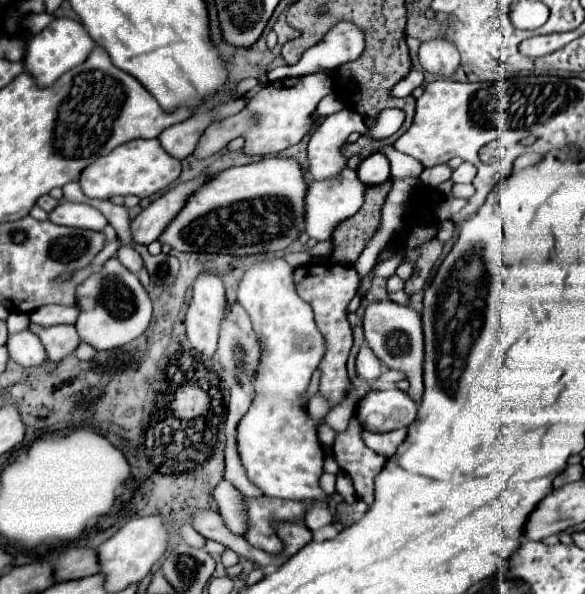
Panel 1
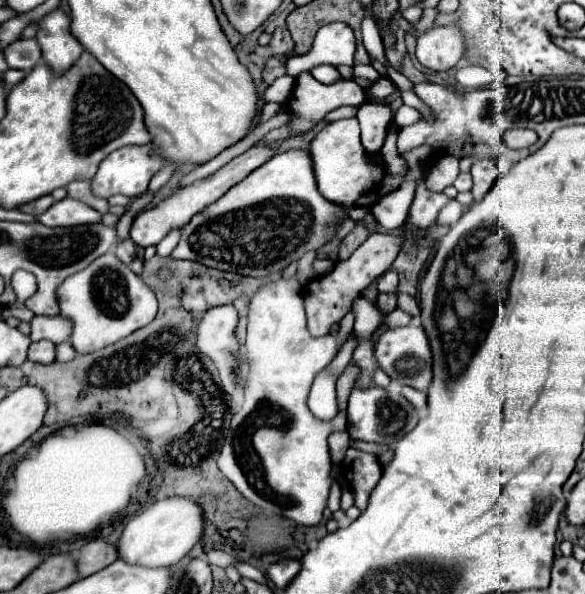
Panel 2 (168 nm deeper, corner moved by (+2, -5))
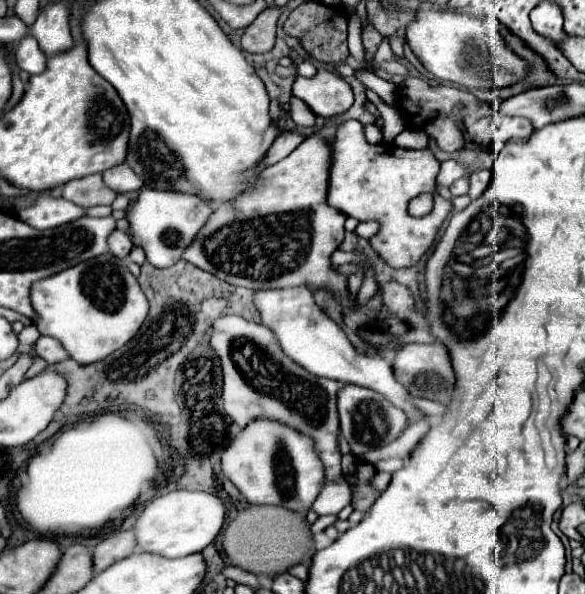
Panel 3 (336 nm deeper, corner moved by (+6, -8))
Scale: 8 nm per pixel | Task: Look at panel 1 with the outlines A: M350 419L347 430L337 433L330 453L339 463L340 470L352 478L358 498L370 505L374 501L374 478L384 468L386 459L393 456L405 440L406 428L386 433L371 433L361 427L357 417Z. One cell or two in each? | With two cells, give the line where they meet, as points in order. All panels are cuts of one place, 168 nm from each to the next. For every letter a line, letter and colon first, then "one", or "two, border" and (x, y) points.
A: two, border (364, 429), (361, 432), (362, 441), (385, 459)

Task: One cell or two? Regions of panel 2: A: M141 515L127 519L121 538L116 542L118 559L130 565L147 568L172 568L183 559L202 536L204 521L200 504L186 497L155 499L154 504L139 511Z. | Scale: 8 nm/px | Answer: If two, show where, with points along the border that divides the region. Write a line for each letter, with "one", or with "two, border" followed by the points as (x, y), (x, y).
A: one

